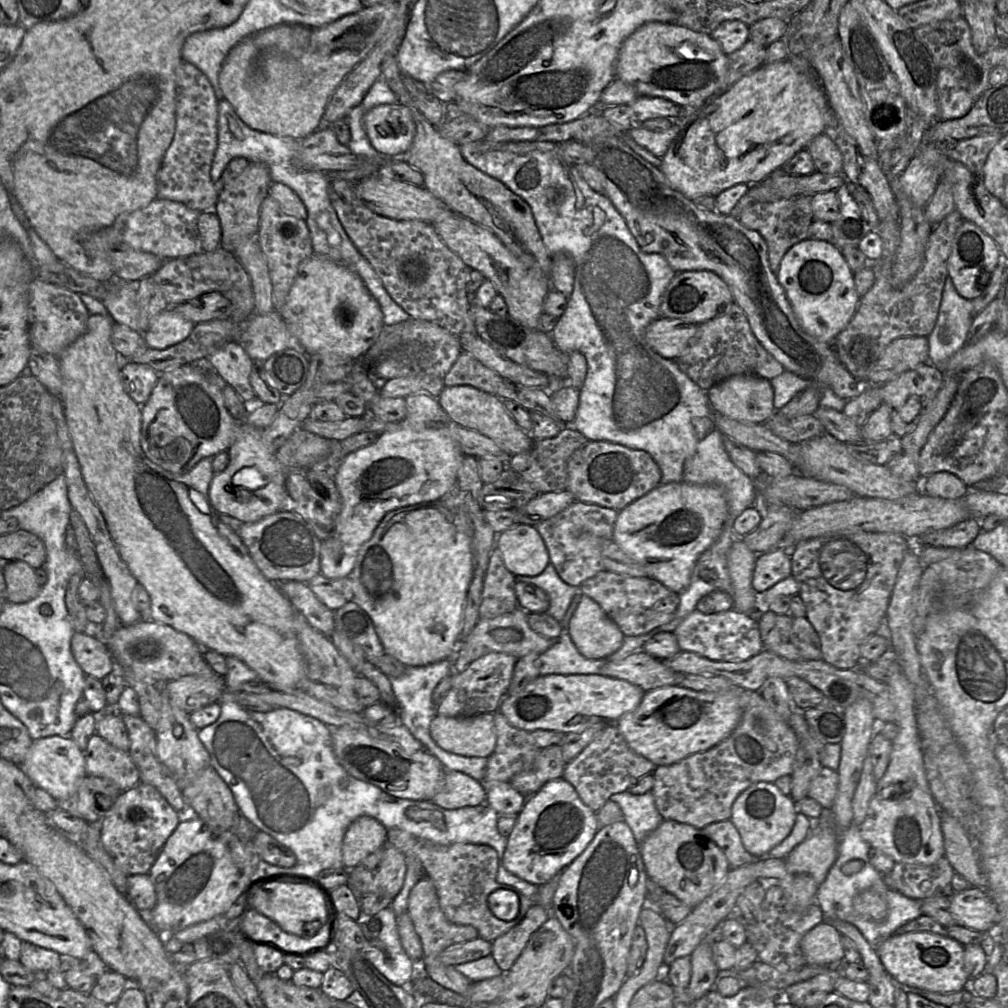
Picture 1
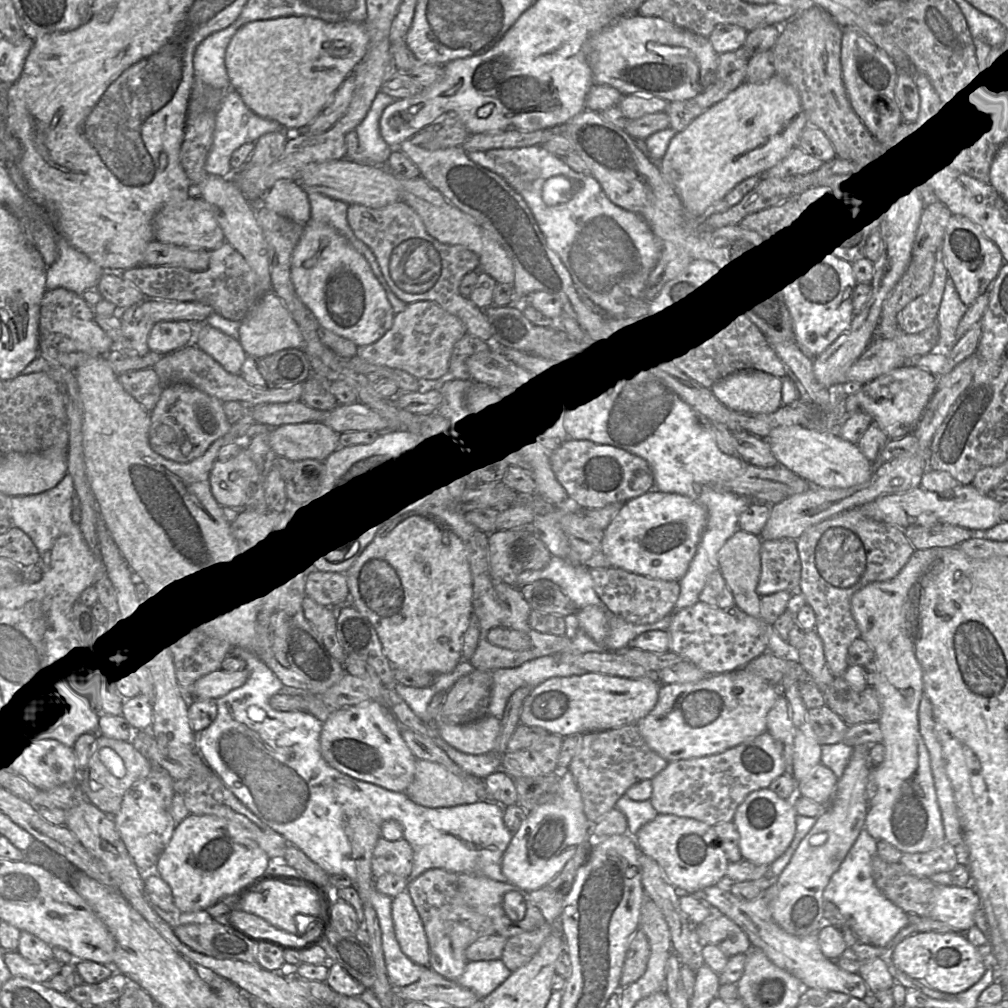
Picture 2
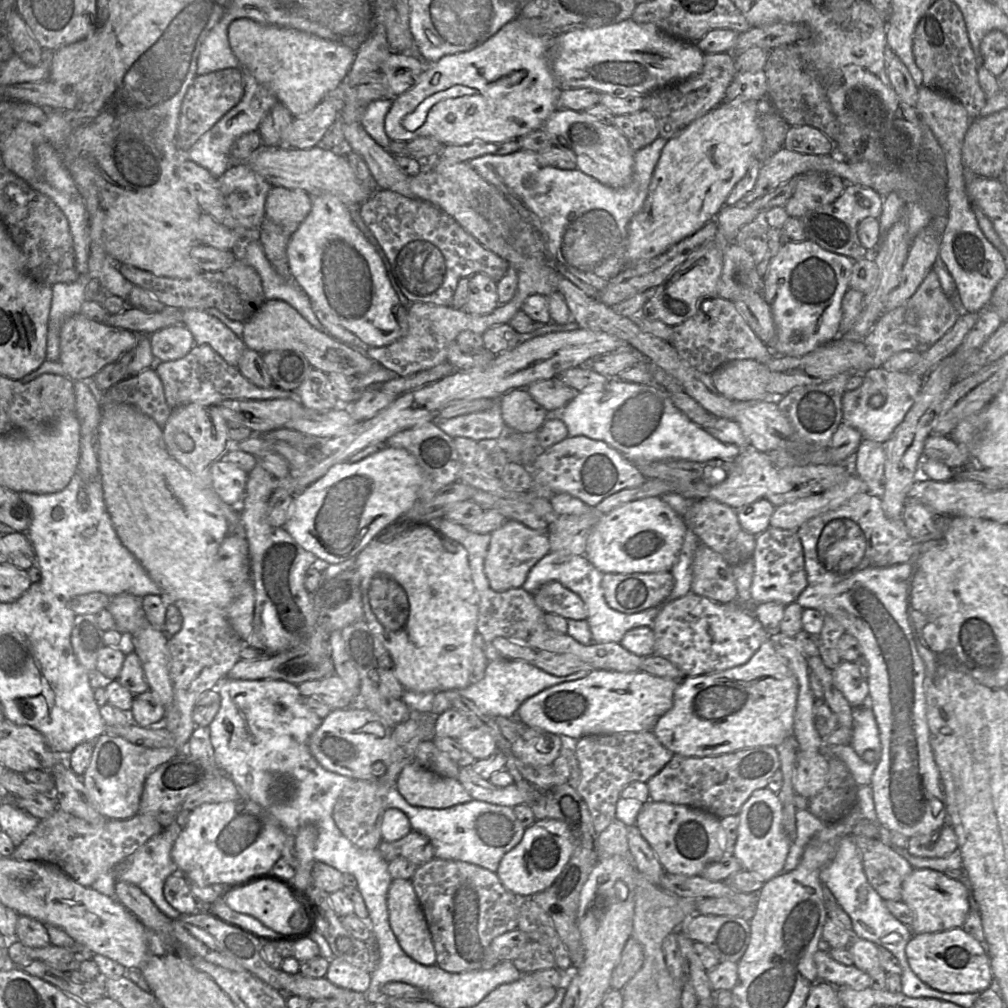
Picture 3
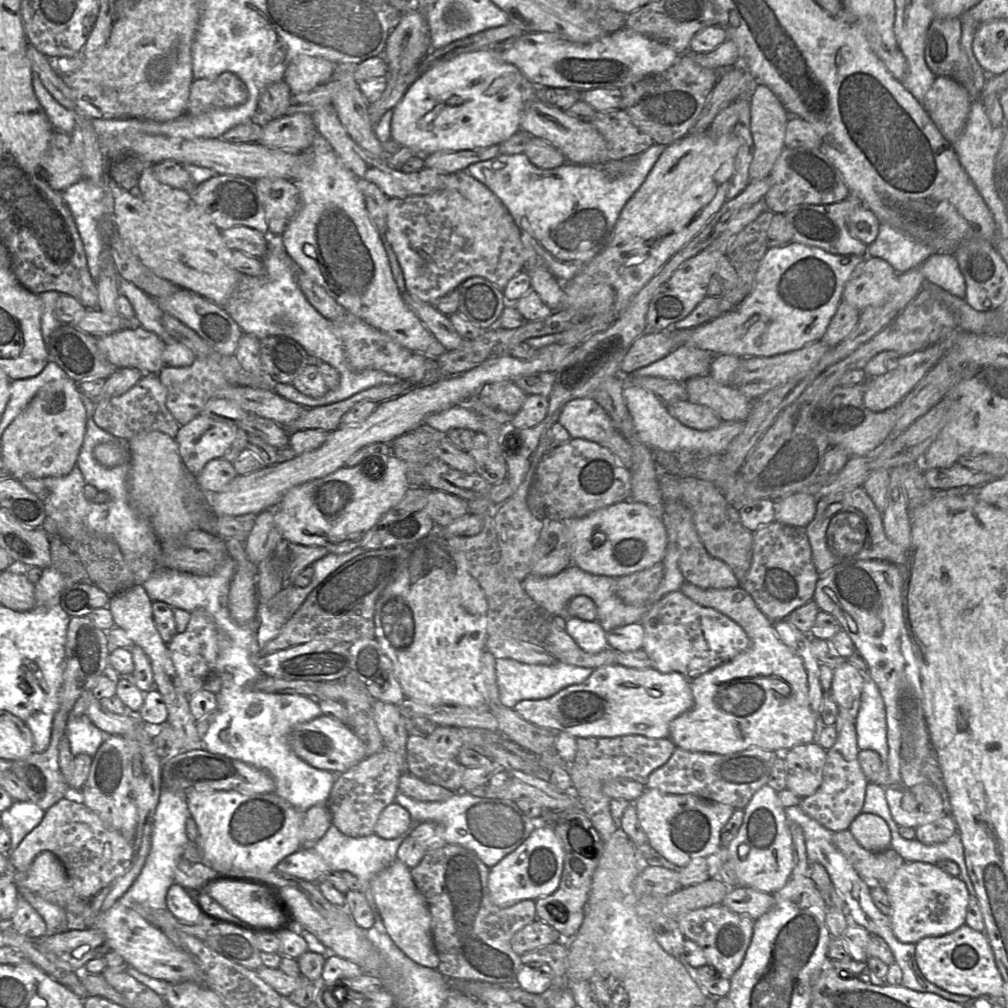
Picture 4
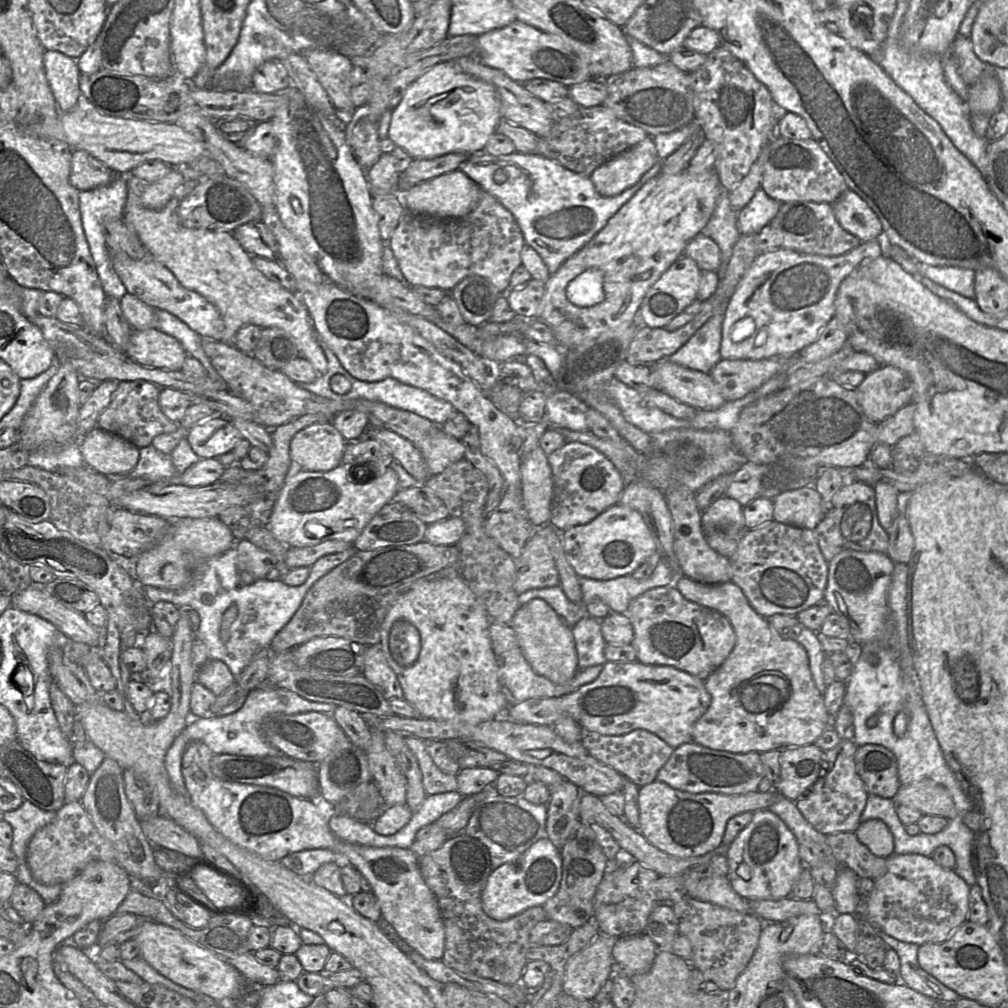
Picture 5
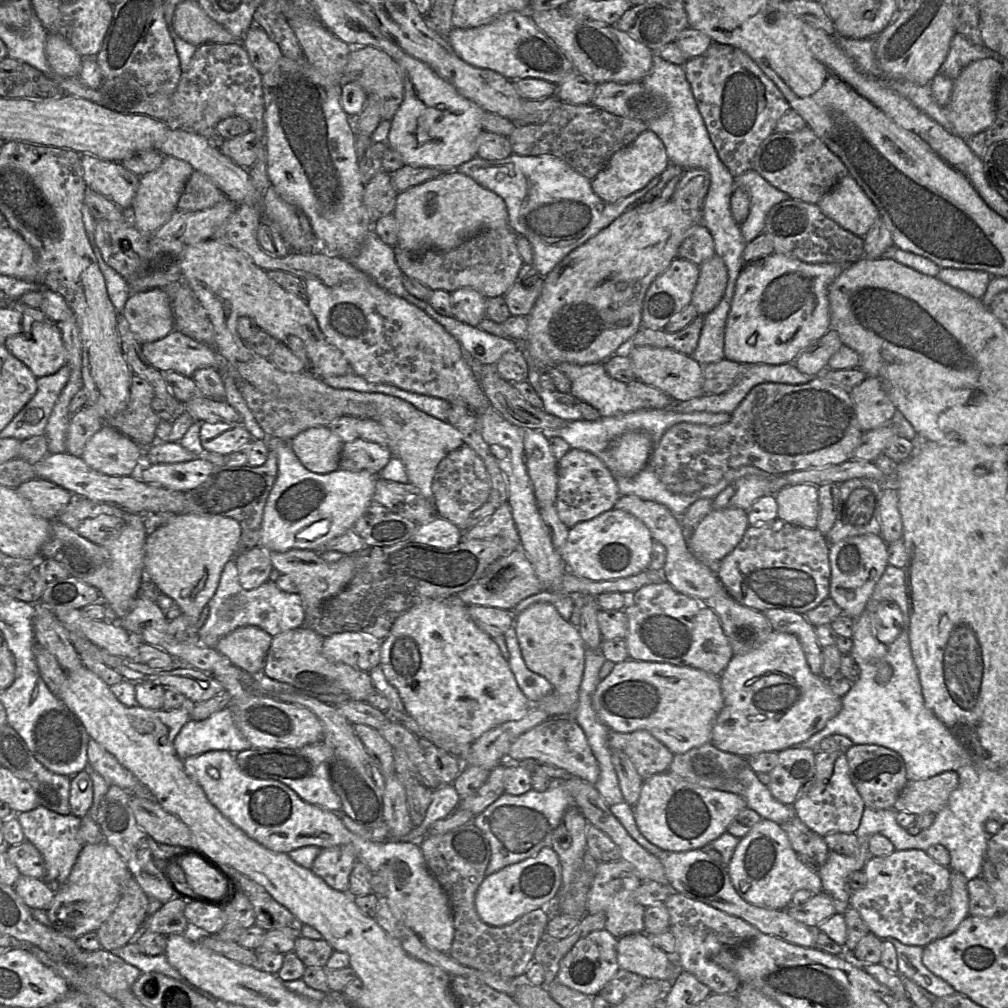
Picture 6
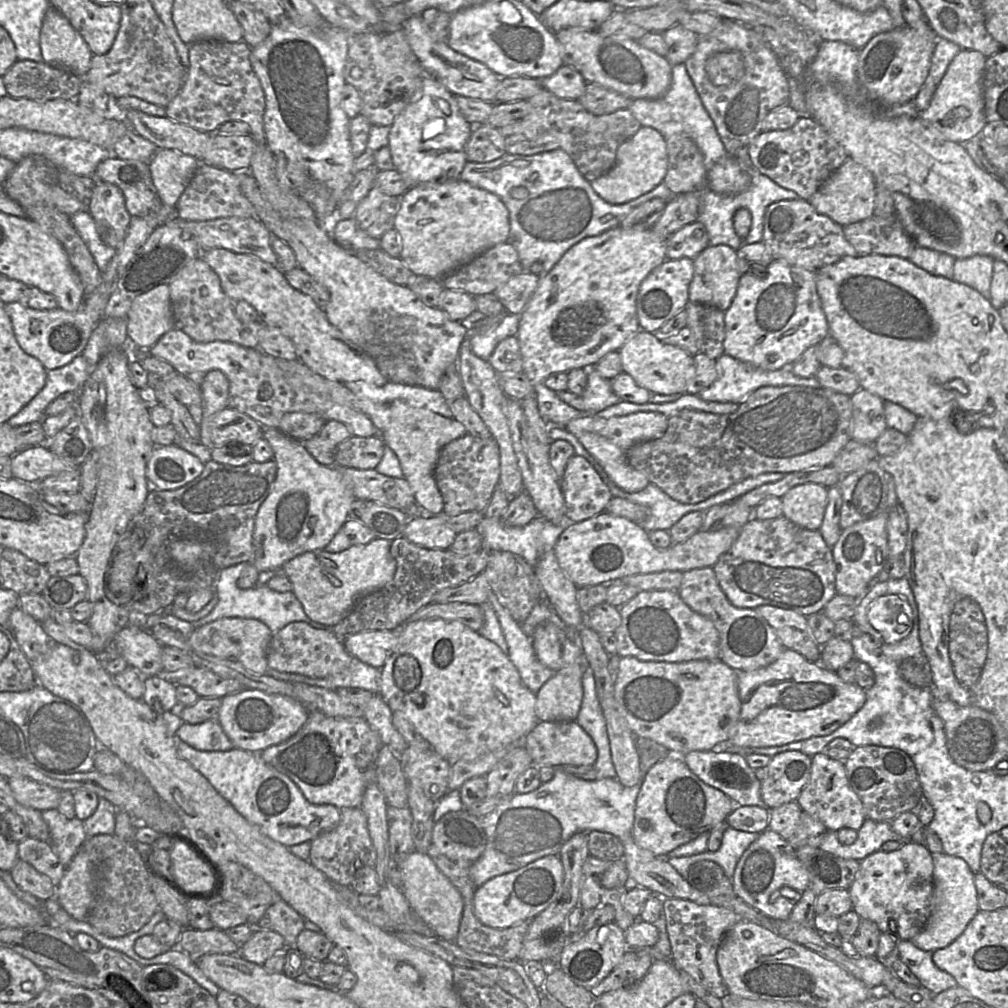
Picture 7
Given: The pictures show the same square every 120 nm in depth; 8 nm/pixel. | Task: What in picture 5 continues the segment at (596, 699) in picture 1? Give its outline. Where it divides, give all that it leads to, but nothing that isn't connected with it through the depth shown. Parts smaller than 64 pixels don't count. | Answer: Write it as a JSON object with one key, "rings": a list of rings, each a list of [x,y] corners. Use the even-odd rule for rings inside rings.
{"rings":[[[607,661],[593,682],[560,697],[512,703],[501,717],[521,724],[542,726],[554,726],[561,718],[571,717],[586,733],[601,735],[622,735],[644,729],[675,749],[692,741],[693,726],[707,711],[710,702],[704,681],[675,667],[645,665],[637,661]]]}

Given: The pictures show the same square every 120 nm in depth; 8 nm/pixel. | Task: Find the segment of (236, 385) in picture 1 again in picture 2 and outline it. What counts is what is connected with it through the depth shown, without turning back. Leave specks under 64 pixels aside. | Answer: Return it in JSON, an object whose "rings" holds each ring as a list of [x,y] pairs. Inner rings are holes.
{"rings":[[[204,323],[196,326],[192,344],[213,357],[230,374],[241,375],[242,366],[248,356],[239,340]]]}

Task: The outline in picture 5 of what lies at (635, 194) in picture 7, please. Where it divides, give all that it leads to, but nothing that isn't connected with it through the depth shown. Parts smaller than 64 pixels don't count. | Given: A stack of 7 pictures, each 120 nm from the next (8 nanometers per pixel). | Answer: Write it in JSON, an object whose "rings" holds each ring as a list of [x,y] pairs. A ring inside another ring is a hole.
{"rings":[[[653,137],[609,159],[590,176],[602,196],[616,196],[635,185],[659,159]]]}

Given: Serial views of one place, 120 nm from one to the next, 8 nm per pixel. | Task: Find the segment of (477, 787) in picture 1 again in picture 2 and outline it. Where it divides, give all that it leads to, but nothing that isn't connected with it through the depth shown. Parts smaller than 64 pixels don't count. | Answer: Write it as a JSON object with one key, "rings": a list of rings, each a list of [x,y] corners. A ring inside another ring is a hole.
{"rings":[[[417,759],[412,782],[405,790],[415,803],[430,807],[452,807],[479,801],[475,790],[462,778],[431,761]]]}

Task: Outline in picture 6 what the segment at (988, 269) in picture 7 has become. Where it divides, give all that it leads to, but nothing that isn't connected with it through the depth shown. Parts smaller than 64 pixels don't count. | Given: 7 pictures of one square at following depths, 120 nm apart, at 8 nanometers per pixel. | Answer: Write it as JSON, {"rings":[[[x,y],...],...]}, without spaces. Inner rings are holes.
{"rings":[[[941,268],[937,275],[945,284],[980,300],[987,290],[991,277],[984,271],[954,268]]]}

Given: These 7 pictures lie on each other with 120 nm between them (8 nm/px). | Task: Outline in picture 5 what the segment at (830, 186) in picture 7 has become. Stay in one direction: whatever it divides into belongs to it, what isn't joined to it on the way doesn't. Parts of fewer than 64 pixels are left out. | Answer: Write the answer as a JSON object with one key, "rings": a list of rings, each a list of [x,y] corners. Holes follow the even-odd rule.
{"rings":[[[847,190],[833,204],[833,212],[840,226],[847,232],[856,236],[861,243],[877,239],[883,232],[878,216],[870,206],[855,192]]]}

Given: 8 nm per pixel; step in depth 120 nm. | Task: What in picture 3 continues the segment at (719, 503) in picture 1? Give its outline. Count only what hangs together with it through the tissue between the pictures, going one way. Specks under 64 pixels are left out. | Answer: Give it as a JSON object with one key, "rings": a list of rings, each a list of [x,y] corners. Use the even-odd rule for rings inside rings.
{"rings":[[[660,497],[627,502],[603,515],[592,528],[585,557],[602,573],[654,573],[670,571],[687,531],[682,516]]]}

